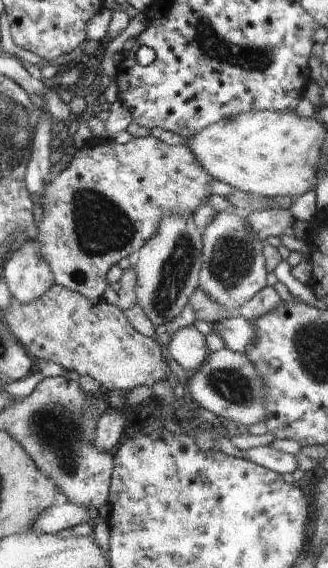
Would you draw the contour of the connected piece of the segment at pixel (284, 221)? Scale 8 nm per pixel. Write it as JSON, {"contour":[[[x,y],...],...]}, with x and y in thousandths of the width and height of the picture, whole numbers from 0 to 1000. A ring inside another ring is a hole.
{"contour":[[[817,366],[768,371],[753,380],[753,393],[777,417],[811,426],[814,417],[869,414],[887,410],[887,400],[902,384],[881,368]]]}

